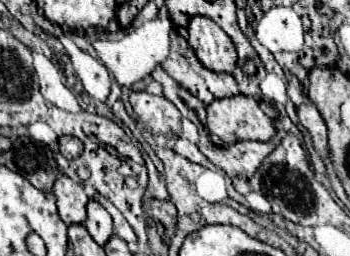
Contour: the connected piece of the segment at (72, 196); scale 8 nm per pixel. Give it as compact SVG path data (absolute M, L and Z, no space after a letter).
M61 174L55 180L53 194L57 198L57 210L61 220L71 226L71 224L83 224L85 222L85 206L87 206L87 196L83 192L83 184L77 180L71 180L69 176Z

